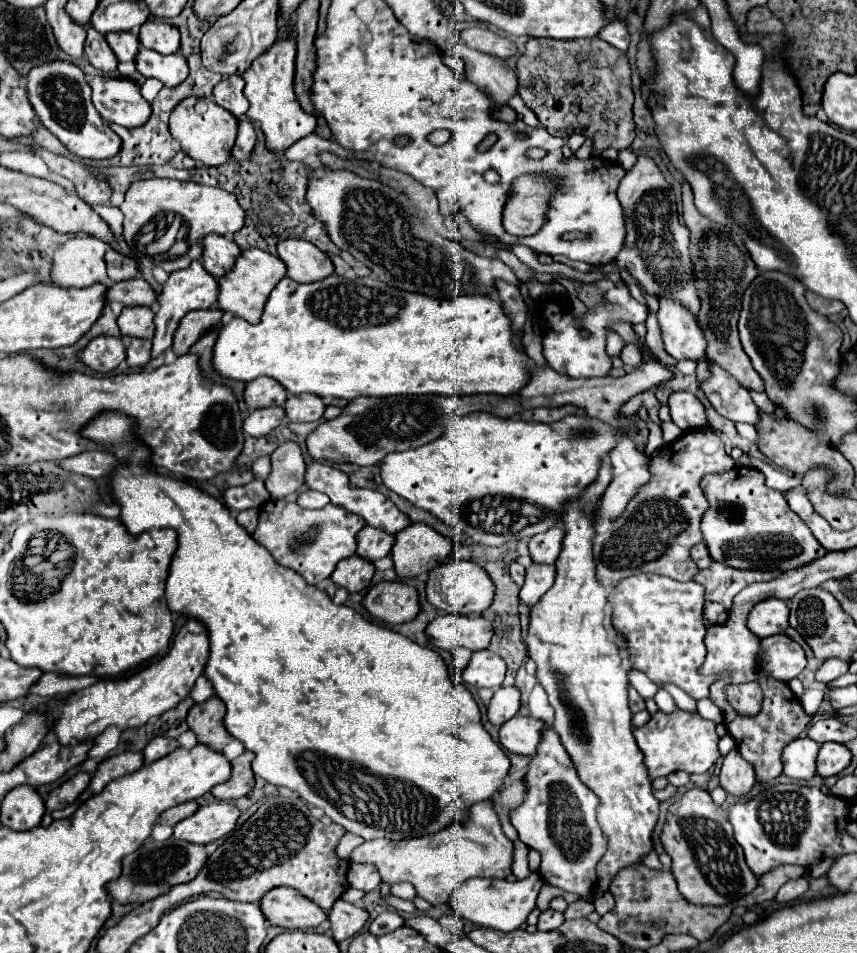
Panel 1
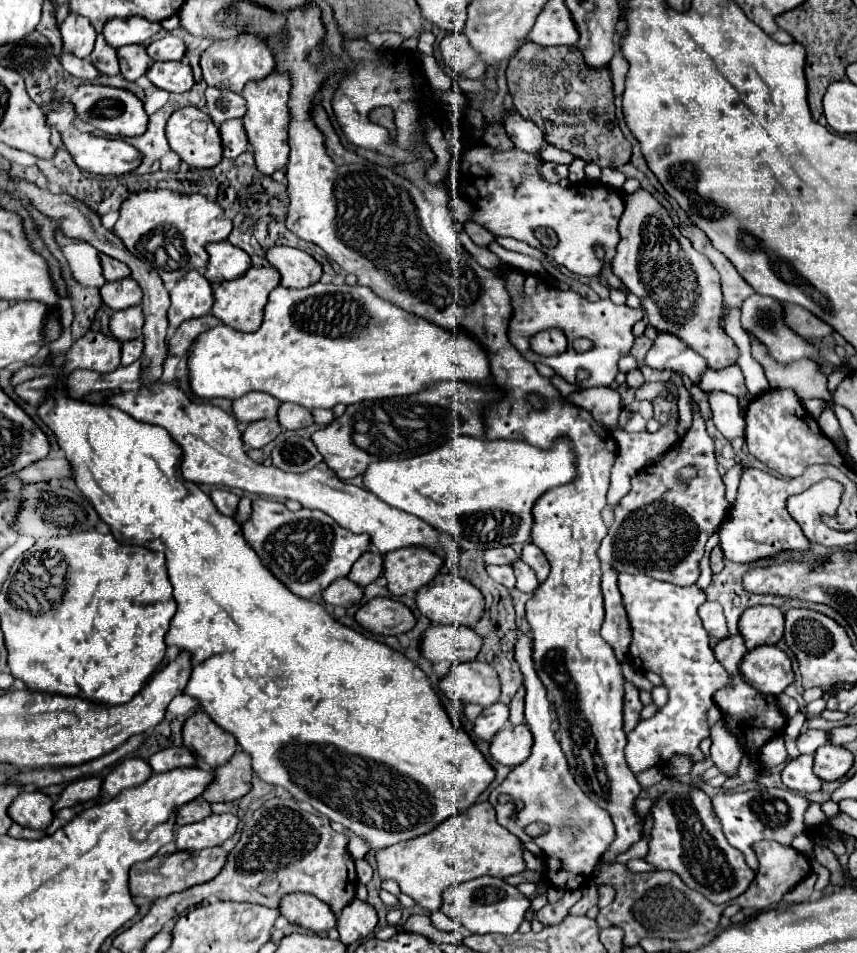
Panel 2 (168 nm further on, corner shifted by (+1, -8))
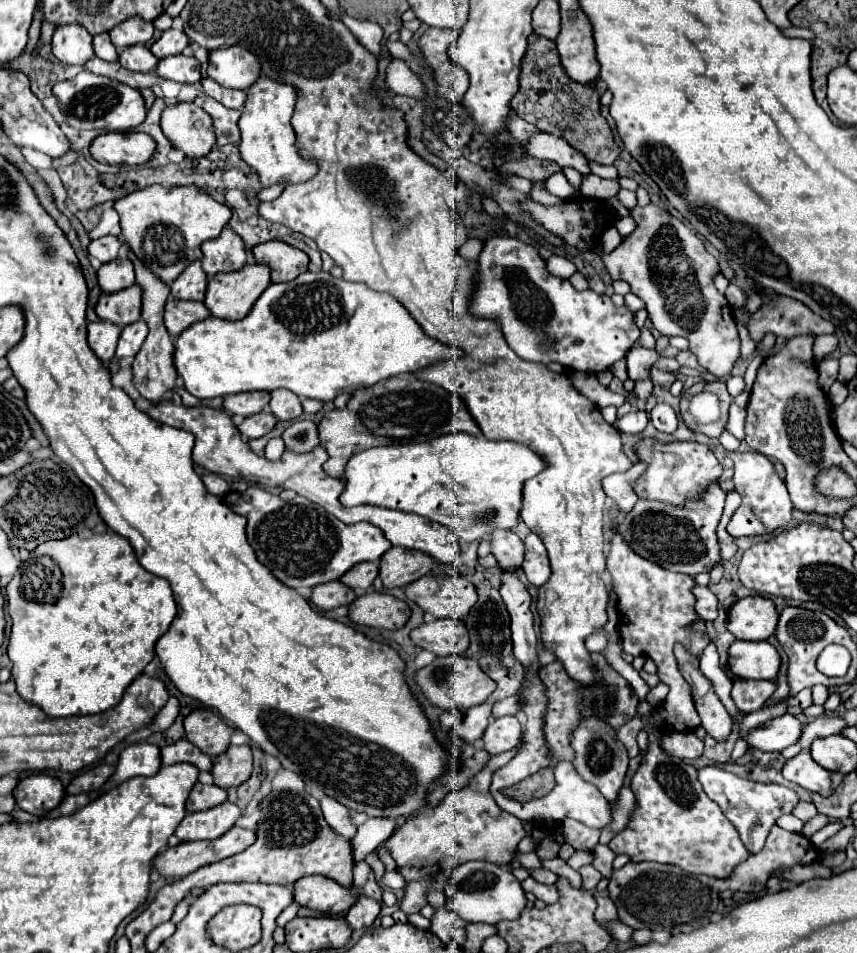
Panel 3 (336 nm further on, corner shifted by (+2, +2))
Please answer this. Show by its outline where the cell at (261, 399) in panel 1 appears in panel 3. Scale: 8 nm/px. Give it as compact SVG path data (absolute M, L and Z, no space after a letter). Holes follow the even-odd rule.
M253 392L253 394L233 394L223 398L223 408L231 414L239 414L243 418L253 416L269 404L269 392Z

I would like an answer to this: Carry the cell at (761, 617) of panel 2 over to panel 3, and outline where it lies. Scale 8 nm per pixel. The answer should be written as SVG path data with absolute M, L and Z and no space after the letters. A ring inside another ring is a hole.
M749 596L739 600L729 610L727 630L737 640L767 640L775 634L779 614L773 600L763 596Z

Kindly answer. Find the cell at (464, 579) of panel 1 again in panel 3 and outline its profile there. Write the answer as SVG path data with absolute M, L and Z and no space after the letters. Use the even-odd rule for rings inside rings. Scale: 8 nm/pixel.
M423 576L405 588L409 600L413 600L423 612L433 614L435 618L465 618L473 604L477 602L475 586L463 576Z

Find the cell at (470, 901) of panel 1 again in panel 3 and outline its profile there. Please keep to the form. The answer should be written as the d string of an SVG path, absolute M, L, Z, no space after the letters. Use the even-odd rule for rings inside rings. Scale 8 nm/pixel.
M475 860L457 866L445 884L447 908L465 922L487 922L497 924L501 920L517 920L527 904L521 882L511 874L507 866Z

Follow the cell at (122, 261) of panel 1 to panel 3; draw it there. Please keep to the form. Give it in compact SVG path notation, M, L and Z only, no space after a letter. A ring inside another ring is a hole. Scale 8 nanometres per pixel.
M107 234L103 238L91 240L89 246L87 246L87 252L89 252L89 256L97 258L99 262L109 262L109 260L115 260L117 258L119 248L121 248L119 238L113 236L113 234Z

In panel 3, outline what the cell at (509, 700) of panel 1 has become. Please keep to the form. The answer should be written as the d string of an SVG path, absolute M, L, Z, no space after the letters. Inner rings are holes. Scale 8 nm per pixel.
M489 702L469 708L463 714L463 722L457 724L455 730L453 730L455 738L461 738L461 740L465 740L469 744L477 742L483 736L485 728L489 724L489 718L491 718L491 704Z

